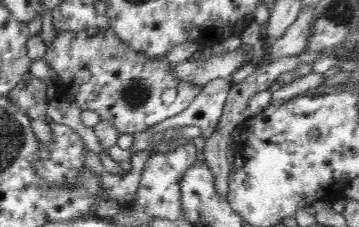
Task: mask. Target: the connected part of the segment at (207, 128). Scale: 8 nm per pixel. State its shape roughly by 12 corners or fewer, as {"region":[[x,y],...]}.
{"region":[[210,81],[180,115],[155,124],[155,134],[196,126],[201,140],[218,133],[231,84]]}

